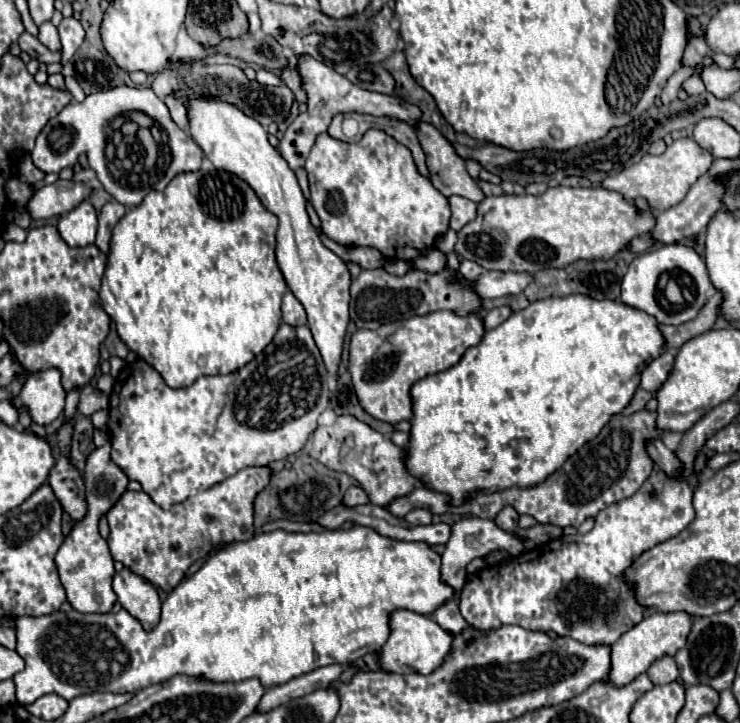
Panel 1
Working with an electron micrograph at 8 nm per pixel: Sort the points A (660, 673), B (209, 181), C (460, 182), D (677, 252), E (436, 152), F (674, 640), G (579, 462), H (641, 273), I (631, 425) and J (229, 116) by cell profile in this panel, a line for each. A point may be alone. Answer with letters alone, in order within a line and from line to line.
A
B
C E
D H
F
G I
J

